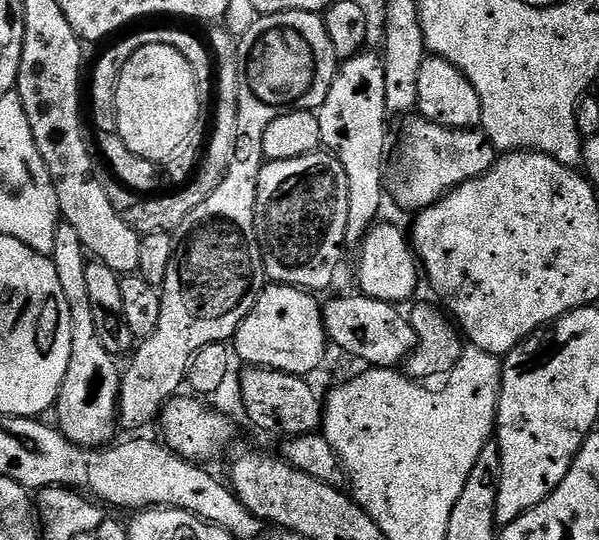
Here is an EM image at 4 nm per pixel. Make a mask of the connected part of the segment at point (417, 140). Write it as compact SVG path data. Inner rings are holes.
M418 115L402 129L402 178L392 185L392 201L402 209L414 209L421 211L432 207L444 195L448 195L456 187L464 182L471 181L477 177L483 177L498 160L500 153L494 144L488 139L488 135L477 129L453 129L452 127L440 127L436 123L427 121L425 117Z

